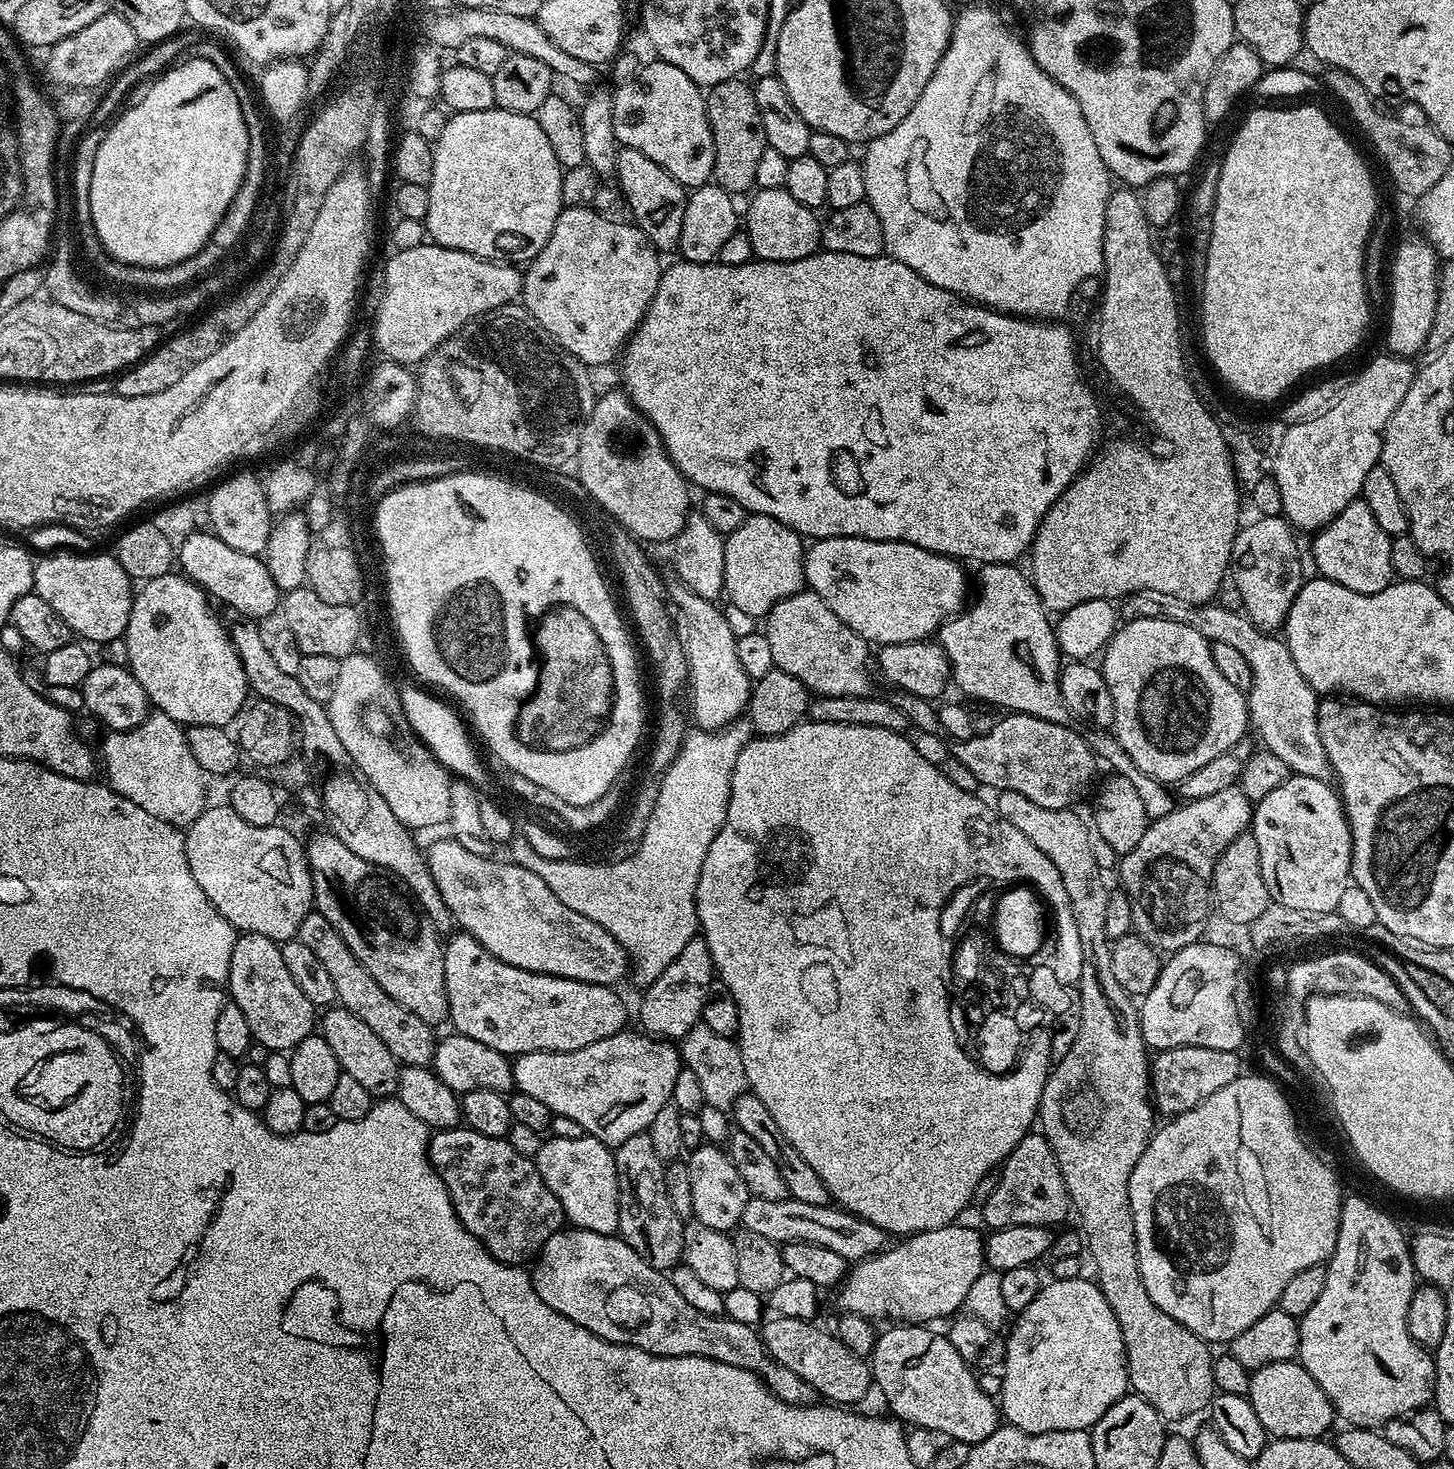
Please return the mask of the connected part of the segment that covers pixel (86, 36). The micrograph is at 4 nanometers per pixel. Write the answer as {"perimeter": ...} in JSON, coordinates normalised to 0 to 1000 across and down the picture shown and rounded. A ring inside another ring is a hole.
{"perimeter":[[[75,7],[62,15],[62,18],[56,18],[54,23],[48,23],[48,26],[43,26],[43,29],[36,30],[32,33],[33,42],[30,44],[30,49],[39,57],[39,61],[63,60],[68,61],[68,57],[76,55],[80,51],[81,46],[91,37],[92,31],[95,28],[89,15],[80,8]]]}

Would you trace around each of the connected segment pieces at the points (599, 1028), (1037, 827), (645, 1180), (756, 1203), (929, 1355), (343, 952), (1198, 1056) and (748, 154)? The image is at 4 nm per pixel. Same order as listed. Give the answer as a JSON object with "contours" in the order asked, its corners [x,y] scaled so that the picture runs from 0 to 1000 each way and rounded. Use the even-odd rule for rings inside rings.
{"contours":[[[[318,633],[307,638],[305,662],[310,699],[320,707],[326,707],[326,709],[340,712],[350,720],[360,716],[400,715],[400,712],[430,702],[431,698],[432,686],[423,672],[351,658],[340,652],[334,644]]],[[[693,537],[686,538],[684,543],[685,543],[685,545],[684,544],[685,553],[692,560],[695,560],[695,562],[698,562],[702,568],[706,568],[706,570],[708,570],[708,573],[711,573],[711,576],[714,576],[714,579],[717,579],[717,581],[719,581],[719,584],[722,584],[722,587],[725,587],[725,590],[728,590],[728,595],[730,595],[730,603],[733,603],[733,609],[736,609],[739,628],[746,629],[744,643],[751,643],[752,645],[757,644],[757,624],[761,624],[763,605],[759,604],[759,599],[757,597],[757,591],[754,589],[754,583],[751,581],[751,572],[748,570],[749,562],[748,560],[746,562],[745,557],[740,553],[741,552],[737,550],[721,551],[717,549],[714,549],[712,546],[708,546],[706,541],[699,538]]],[[[445,771],[436,772],[436,775],[431,775],[431,777],[423,779],[422,786],[425,796],[425,810],[426,811],[425,841],[442,856],[444,856],[444,859],[447,859],[447,862],[450,862],[450,865],[459,867],[468,860],[470,854],[472,833],[471,831],[466,829],[466,826],[464,826],[464,821],[461,821],[461,815],[458,813],[458,805],[457,804],[457,790],[453,788]]],[[[519,814],[513,818],[513,824],[510,824],[509,832],[513,837],[519,837],[534,848],[557,845],[560,848],[568,848],[568,851],[574,851],[574,854],[579,854],[579,856],[584,859],[591,859],[596,855],[601,855],[609,849],[607,837],[572,819],[557,821],[557,818],[549,818],[544,816],[527,818],[527,816]]],[[[613,903],[611,907],[606,906],[602,911],[602,916],[598,924],[598,931],[600,932],[600,939],[602,944],[605,944],[605,948],[608,950],[608,953],[611,955],[611,958],[614,965],[620,968],[624,968],[625,970],[631,969],[633,972],[639,972],[641,975],[647,975],[649,979],[652,980],[658,980],[659,982],[664,982],[666,984],[675,982],[678,979],[681,979],[681,976],[684,976],[684,973],[689,971],[689,962],[686,958],[686,954],[682,950],[675,949],[675,946],[671,940],[672,935],[667,931],[666,926],[662,924],[662,922],[659,922],[659,919],[656,919],[656,916],[653,916],[651,909],[649,906],[640,907],[638,903]]],[[[215,619],[210,622],[210,625],[208,625],[208,630],[204,634],[203,639],[210,641],[210,644],[216,647],[216,650],[227,662],[232,681],[241,688],[241,690],[246,690],[246,693],[249,693],[249,696],[252,696],[252,698],[260,704],[265,715],[268,715],[268,717],[271,717],[276,725],[285,727],[294,727],[296,725],[301,709],[301,706],[297,705],[298,698],[290,696],[287,690],[282,690],[279,685],[274,685],[274,682],[271,682],[271,679],[268,679],[268,677],[265,677],[265,674],[263,674],[263,671],[254,666],[252,658],[249,658],[249,655],[241,649],[241,644],[235,641],[232,633],[230,633],[220,621]]],[[[802,713],[796,715],[791,722],[791,743],[794,756],[798,760],[808,761],[832,747],[835,742],[846,739],[846,737],[854,731],[851,720],[850,716],[838,716],[831,713]]],[[[509,53],[494,56],[486,63],[487,82],[491,91],[490,118],[492,125],[504,132],[514,131],[519,126],[519,116],[524,108],[524,102],[528,100],[524,78],[521,78],[521,69],[519,69],[518,58],[512,56]]]]}

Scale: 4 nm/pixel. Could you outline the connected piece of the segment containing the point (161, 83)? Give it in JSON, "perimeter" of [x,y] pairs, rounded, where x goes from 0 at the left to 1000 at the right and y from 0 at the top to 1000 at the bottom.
{"perimeter":[[[138,39],[138,41],[129,41],[127,44],[125,43],[122,43],[112,50],[107,52],[101,58],[102,63],[91,74],[86,73],[76,82],[76,86],[70,94],[70,99],[67,99],[66,103],[65,118],[62,118],[62,146],[65,148],[65,157],[69,163],[69,168],[77,176],[83,177],[85,180],[95,182],[116,182],[118,180],[124,180],[126,177],[130,177],[131,174],[139,171],[140,167],[145,164],[146,157],[155,146],[158,138],[161,138],[161,132],[164,132],[164,127],[166,127],[169,118],[171,89],[165,67],[164,64],[161,64],[161,59],[155,56],[153,48],[150,48],[150,45],[144,40]]]}

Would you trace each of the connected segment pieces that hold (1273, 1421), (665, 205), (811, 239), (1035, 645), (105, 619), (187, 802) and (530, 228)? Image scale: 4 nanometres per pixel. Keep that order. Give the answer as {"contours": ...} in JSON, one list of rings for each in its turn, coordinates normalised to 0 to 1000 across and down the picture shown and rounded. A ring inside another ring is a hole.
{"contours":[[[[891,926],[884,927],[873,927],[873,930],[863,932],[860,936],[858,954],[862,957],[862,963],[865,963],[865,968],[873,976],[879,980],[904,980],[911,977],[911,974],[917,967],[917,962],[915,952],[904,941],[897,929]]],[[[427,100],[424,111],[423,122],[426,123],[426,131],[435,144],[434,149],[437,155],[447,162],[447,165],[455,173],[464,172],[468,168],[469,162],[469,148],[472,146],[473,131],[470,125],[467,125],[453,110],[447,110],[444,105],[439,105],[439,102]]],[[[540,128],[517,131],[517,137],[514,139],[514,153],[513,157],[519,176],[530,178],[546,178],[549,176],[559,174],[565,168],[564,156],[565,150],[559,142],[552,140]]],[[[698,383],[676,385],[673,387],[672,408],[669,411],[668,409],[646,428],[645,437],[655,454],[654,465],[657,468],[658,466],[669,476],[688,479],[694,485],[716,487],[722,491],[734,494],[736,485],[729,472],[730,445],[726,439],[726,429],[709,394],[699,386]]],[[[28,378],[22,387],[22,399],[29,410],[32,410],[37,418],[45,423],[47,429],[58,433],[55,434],[58,436],[67,436],[67,439],[71,440],[75,436],[85,432],[91,415],[92,398],[79,378],[61,378]]],[[[105,484],[95,495],[73,500],[69,515],[74,535],[80,540],[97,549],[102,554],[123,564],[129,564],[140,553],[143,547],[141,526],[131,513],[127,496],[116,487]]],[[[343,73],[309,78],[307,88],[304,88],[304,94],[301,94],[298,97],[297,107],[298,108],[298,118],[297,123],[293,127],[296,132],[296,143],[291,150],[294,163],[296,165],[309,170],[318,170],[320,173],[326,173],[332,177],[340,177],[353,181],[362,180],[371,173],[373,167],[376,167],[376,165],[381,157],[381,151],[384,151],[384,146],[388,139],[387,135],[388,118],[384,108],[381,108],[381,102],[378,102],[378,97],[376,97],[376,91],[373,91],[373,86],[370,86],[368,78],[354,78],[351,75],[345,75]]]]}

